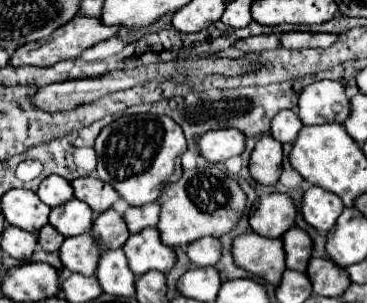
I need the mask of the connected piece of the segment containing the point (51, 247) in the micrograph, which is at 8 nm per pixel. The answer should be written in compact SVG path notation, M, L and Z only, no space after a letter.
M45 225L41 231L39 231L39 245L45 249L45 251L59 251L61 243L65 241L65 237L53 227L53 225Z

